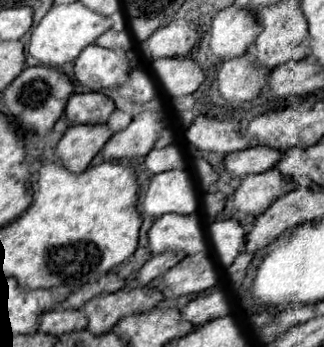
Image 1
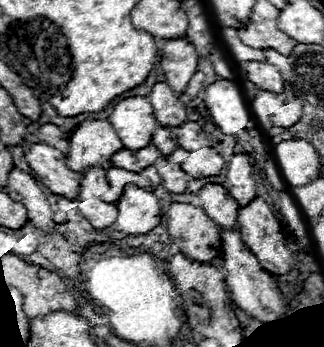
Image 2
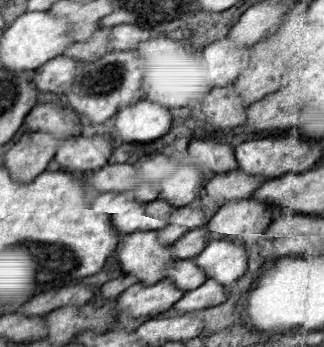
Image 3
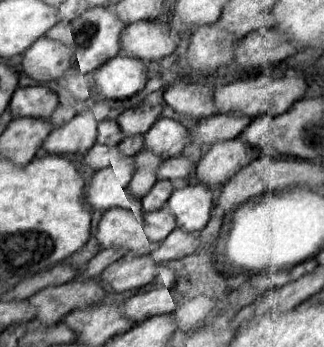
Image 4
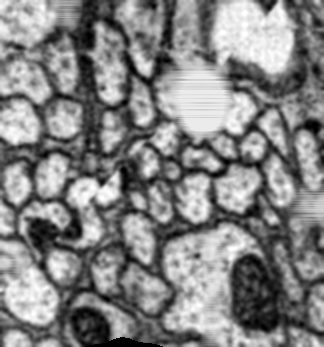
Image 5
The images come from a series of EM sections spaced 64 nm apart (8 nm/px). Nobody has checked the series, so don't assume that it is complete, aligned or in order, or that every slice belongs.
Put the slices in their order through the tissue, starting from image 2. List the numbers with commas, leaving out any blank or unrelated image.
2, 3, 5, 4, 1

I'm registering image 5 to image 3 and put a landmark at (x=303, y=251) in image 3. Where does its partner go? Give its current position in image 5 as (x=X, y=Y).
(x=205, y=56)

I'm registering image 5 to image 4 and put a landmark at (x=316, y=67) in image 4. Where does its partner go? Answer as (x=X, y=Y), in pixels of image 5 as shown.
(x=78, y=1)

